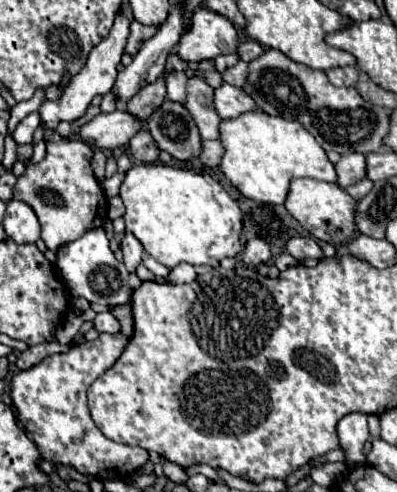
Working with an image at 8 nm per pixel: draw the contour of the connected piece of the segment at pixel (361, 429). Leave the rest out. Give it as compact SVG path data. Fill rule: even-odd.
M349 413L337 423L339 447L345 453L347 465L365 465L367 457L363 453L363 443L369 439L367 415Z

